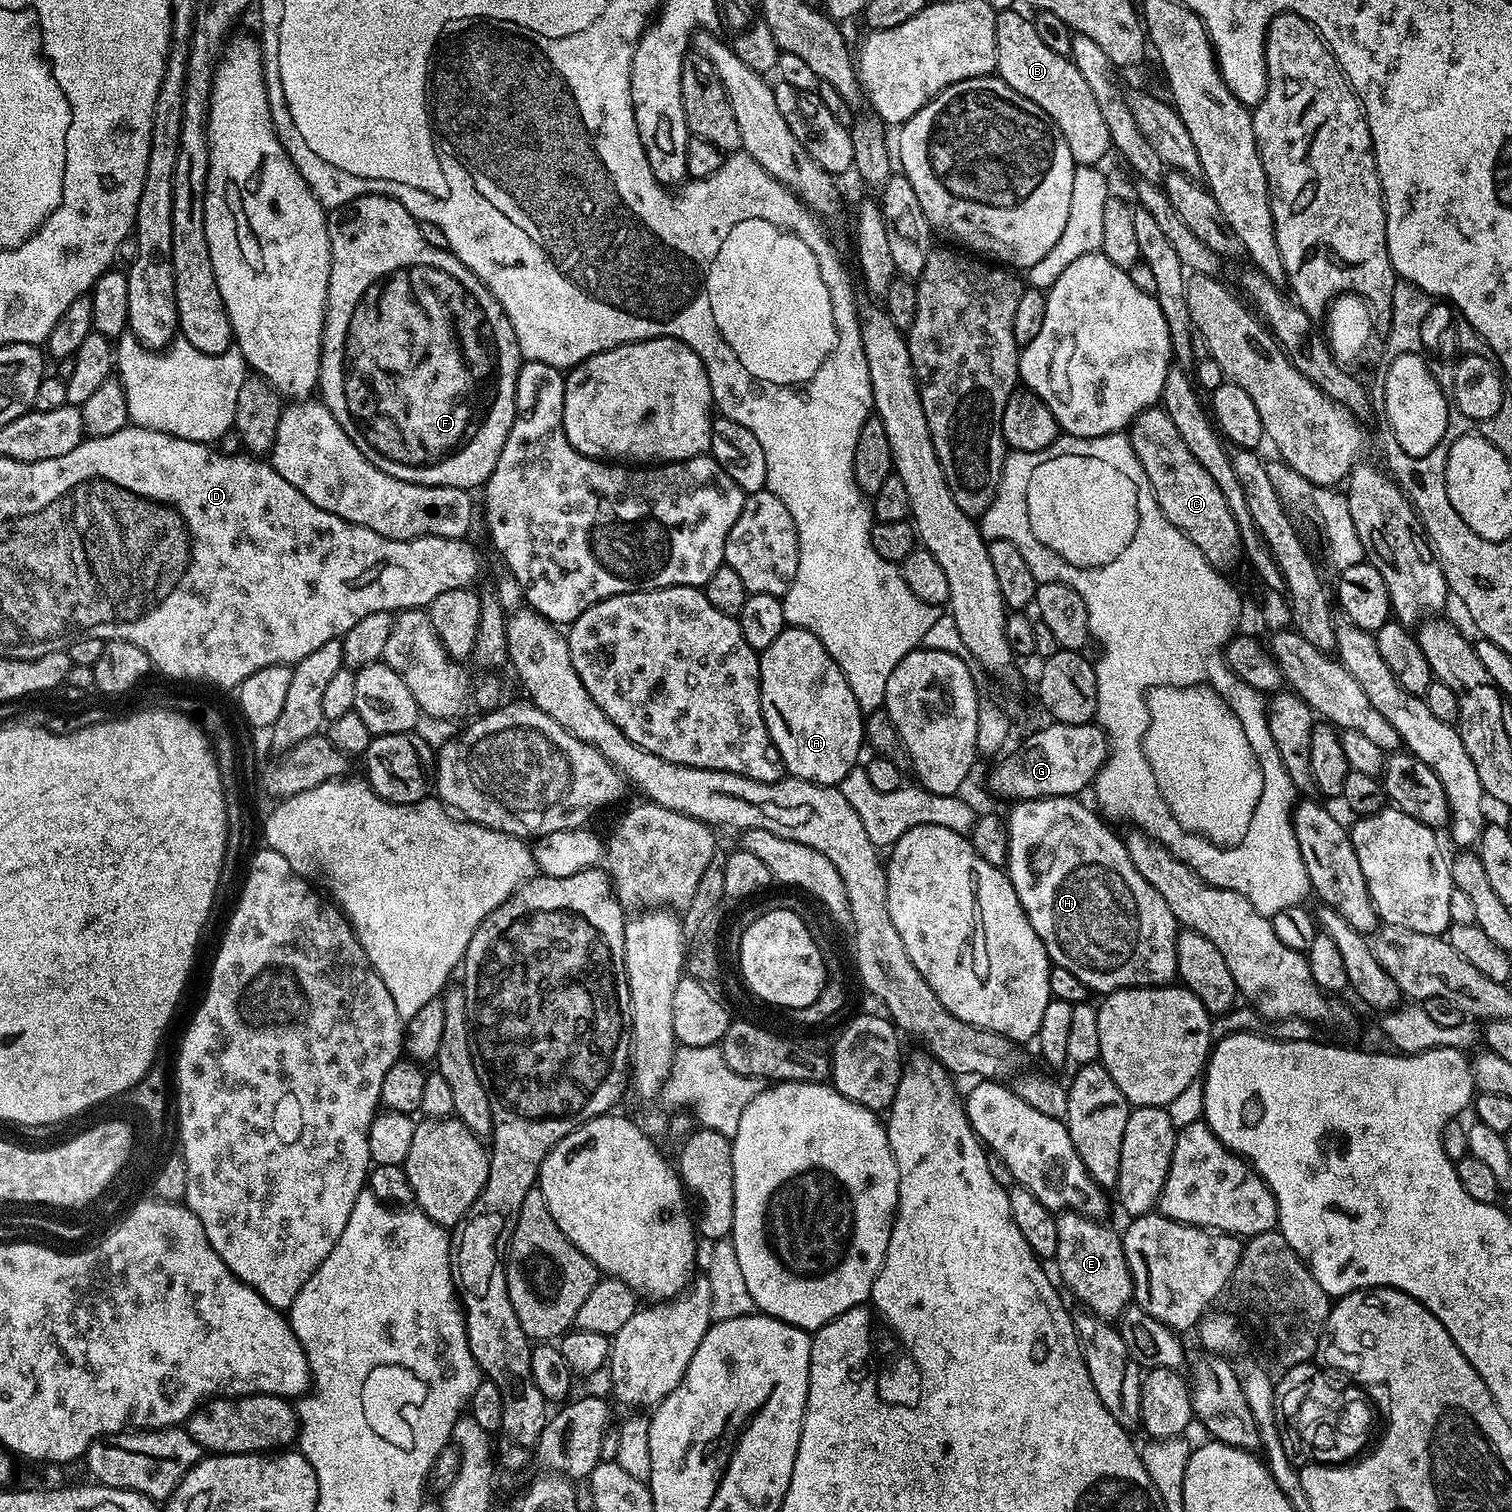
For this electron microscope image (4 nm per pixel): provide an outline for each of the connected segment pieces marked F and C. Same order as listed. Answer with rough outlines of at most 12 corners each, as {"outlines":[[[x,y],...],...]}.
{"outlines":[[[389,196],[327,213],[318,396],[402,482],[479,489],[498,298]],[[1170,414],[1127,437],[1165,518],[1217,569],[1242,549],[1214,478]]]}

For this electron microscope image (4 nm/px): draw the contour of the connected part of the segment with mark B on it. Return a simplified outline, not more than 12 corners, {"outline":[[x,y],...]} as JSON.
{"outline":[[996,14],[996,72],[1046,110],[1074,163],[1110,130],[1086,78],[1031,19]]}

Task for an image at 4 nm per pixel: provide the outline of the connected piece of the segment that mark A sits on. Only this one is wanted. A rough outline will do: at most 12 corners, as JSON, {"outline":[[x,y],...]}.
{"outline":[[804,628],[760,653],[760,705],[795,779],[839,785],[865,747],[854,690]]}

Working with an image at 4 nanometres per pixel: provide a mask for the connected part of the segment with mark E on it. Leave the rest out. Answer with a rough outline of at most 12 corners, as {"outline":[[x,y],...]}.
{"outline":[[1056,1216],[1059,1283],[1098,1318],[1134,1300],[1119,1231]]}

